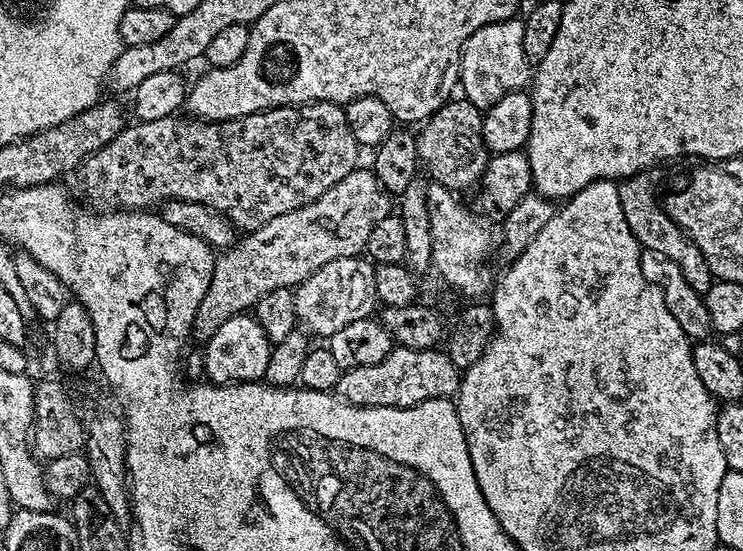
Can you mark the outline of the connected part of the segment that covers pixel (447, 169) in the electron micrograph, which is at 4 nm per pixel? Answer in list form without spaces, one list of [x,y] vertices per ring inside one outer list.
[[[449,98],[444,105],[415,133],[423,171],[429,172],[431,183],[446,186],[451,192],[463,193],[463,188],[475,189],[484,179],[490,153],[482,138],[484,112],[463,98]]]

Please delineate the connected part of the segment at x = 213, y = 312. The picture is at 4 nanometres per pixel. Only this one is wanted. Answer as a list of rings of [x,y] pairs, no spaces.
[[[358,166],[342,182],[330,186],[322,198],[302,206],[298,210],[290,210],[290,214],[278,214],[271,222],[266,222],[258,230],[241,235],[231,248],[225,248],[215,257],[212,265],[212,277],[206,286],[206,294],[202,294],[202,302],[198,302],[198,310],[194,314],[192,332],[200,332],[201,341],[207,342],[226,321],[235,316],[247,313],[255,309],[258,298],[262,294],[270,294],[270,290],[279,288],[295,289],[314,270],[326,266],[326,262],[334,262],[334,258],[350,258],[359,256],[368,247],[370,230],[382,222],[394,208],[394,200],[387,190],[378,182],[378,178],[372,173],[371,167]]]

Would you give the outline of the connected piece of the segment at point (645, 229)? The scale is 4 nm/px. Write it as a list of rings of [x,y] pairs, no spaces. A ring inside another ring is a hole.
[[[656,170],[639,172],[636,176],[627,176],[625,180],[619,181],[618,202],[622,202],[622,214],[626,214],[626,226],[630,226],[641,249],[649,248],[658,250],[658,254],[666,254],[666,258],[670,258],[670,262],[678,266],[682,278],[686,278],[686,282],[694,286],[697,294],[705,297],[714,283],[712,271],[706,258],[702,256],[702,250],[698,250],[694,241],[668,217],[658,199],[658,192],[656,196],[656,183],[660,180],[658,173]]]

